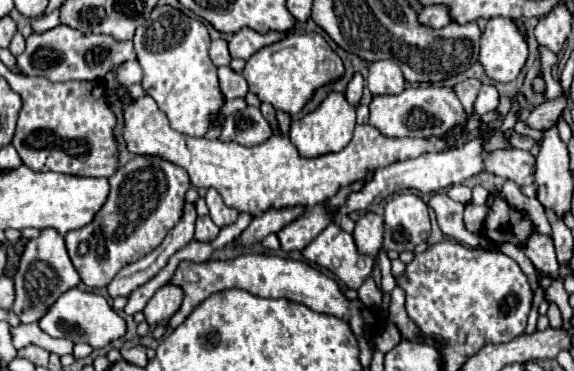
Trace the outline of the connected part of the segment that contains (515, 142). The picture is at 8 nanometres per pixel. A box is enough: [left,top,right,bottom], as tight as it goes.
[507,132,535,150]

